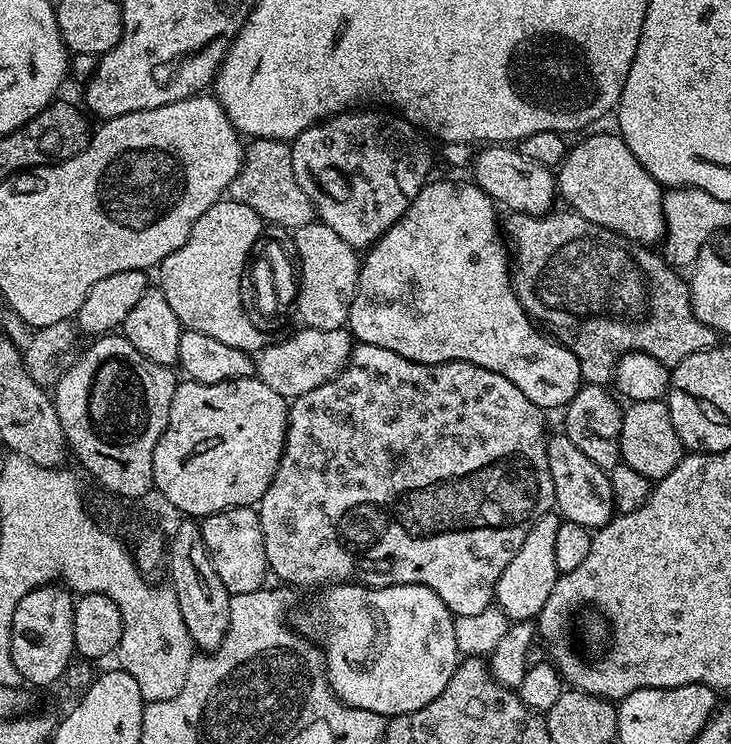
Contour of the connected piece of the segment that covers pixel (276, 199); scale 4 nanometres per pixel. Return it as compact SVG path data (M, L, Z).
M253 139L245 147L244 165L234 182L230 182L226 196L234 202L242 202L242 206L250 206L250 210L259 214L261 221L268 223L269 220L269 225L285 230L301 228L314 220L312 200L306 190L298 186L298 178L294 178L292 150L283 140Z

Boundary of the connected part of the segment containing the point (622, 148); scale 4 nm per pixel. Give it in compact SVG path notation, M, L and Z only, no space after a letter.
M615 131L596 132L585 140L573 143L559 164L555 173L559 199L565 200L567 207L576 215L586 218L603 228L609 228L617 236L625 236L636 244L656 246L664 238L664 193L665 189L634 158L630 146Z

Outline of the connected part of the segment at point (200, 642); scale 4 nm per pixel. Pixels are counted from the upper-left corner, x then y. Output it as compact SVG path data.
M181 519L181 524L172 532L172 540L166 544L166 573L172 581L172 593L178 598L178 610L182 610L182 622L186 622L186 630L190 634L193 645L201 653L216 651L226 638L226 630L230 626L230 602L232 596L222 586L222 578L218 578L218 570L214 570L214 562L206 550L206 542L202 542L200 525L195 519Z

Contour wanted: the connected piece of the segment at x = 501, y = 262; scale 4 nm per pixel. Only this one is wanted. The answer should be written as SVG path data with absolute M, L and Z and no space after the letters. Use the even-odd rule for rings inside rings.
M433 179L424 185L418 198L414 198L414 202L406 210L406 214L402 214L402 218L398 218L398 222L394 222L394 226L390 226L390 230L386 230L386 234L378 237L375 244L363 253L358 274L358 286L354 294L354 302L350 306L346 325L348 331L361 344L373 344L374 346L382 346L382 350L394 350L394 354L402 354L402 358L413 360L419 364L470 362L474 366L494 370L494 374L502 374L502 378L510 378L510 382L514 382L514 386L518 386L518 390L522 390L522 394L526 394L526 398L530 398L530 402L534 402L541 410L563 409L582 386L580 363L566 345L541 331L532 317L526 314L522 302L518 302L516 292L512 289L510 252L506 247L501 225L500 228L496 225L497 205L474 182L459 184L456 180L435 180Z

